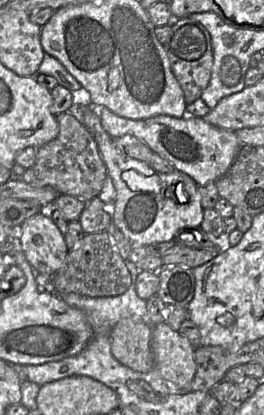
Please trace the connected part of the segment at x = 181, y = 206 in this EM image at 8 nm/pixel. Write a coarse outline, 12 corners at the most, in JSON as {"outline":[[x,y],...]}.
{"outline":[[85,112],[115,188],[112,222],[132,246],[201,225],[199,185],[124,157]]}

